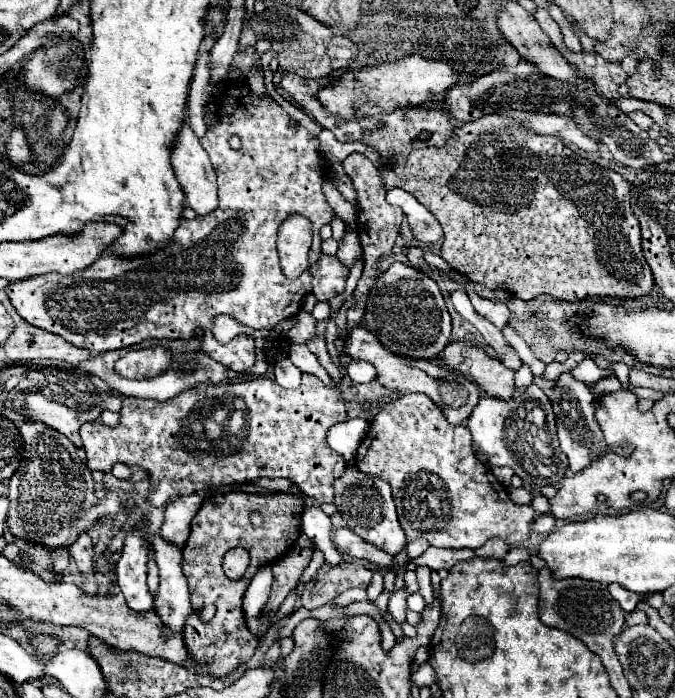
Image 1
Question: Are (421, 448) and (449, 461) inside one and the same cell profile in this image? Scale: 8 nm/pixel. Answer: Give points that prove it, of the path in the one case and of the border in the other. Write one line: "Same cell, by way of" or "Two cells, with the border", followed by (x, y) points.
Same cell, by way of (431, 446)

